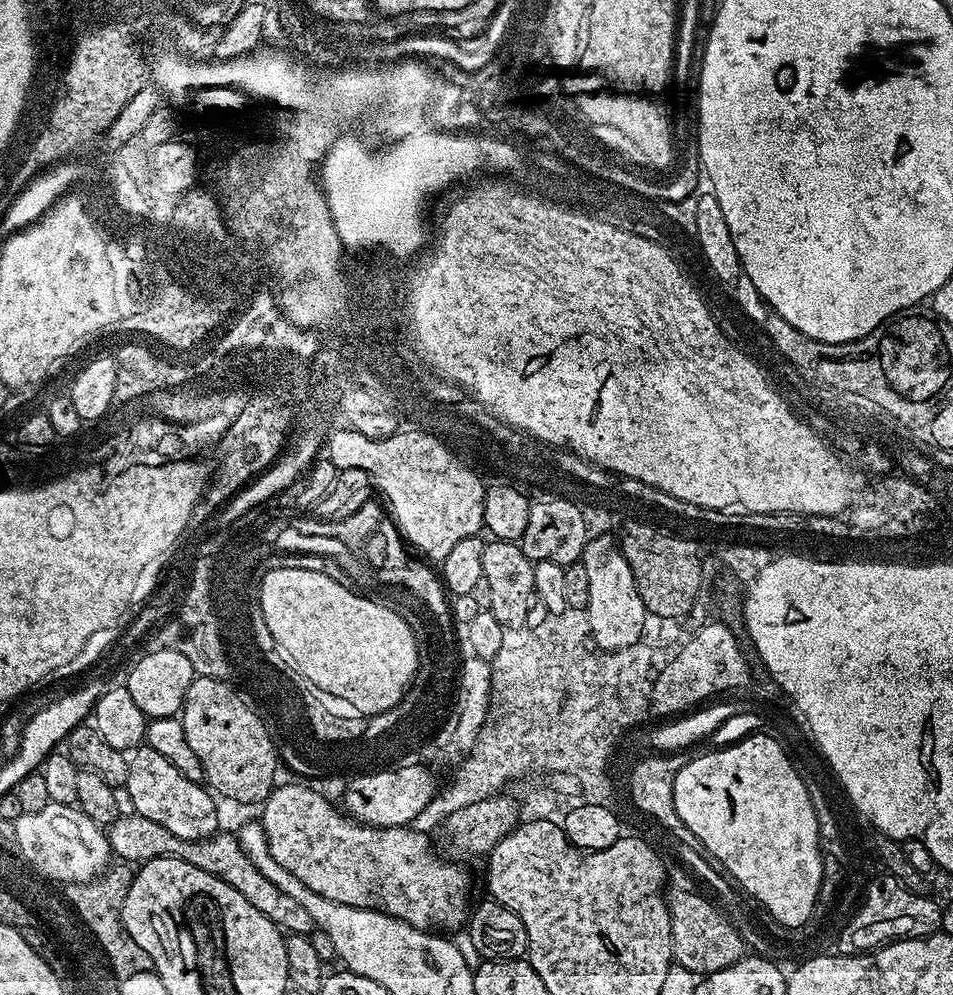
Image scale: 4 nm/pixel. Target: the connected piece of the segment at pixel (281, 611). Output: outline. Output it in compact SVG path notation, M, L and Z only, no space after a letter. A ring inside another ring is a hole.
M269 567L269 572L259 577L260 582L260 605L262 606L262 614L266 618L266 626L270 630L270 634L274 638L277 649L283 655L289 653L295 656L291 663L297 663L304 672L307 672L305 681L309 685L320 684L320 687L327 688L328 691L336 693L337 696L342 696L346 700L351 700L356 708L360 708L365 713L381 713L382 711L390 710L394 705L407 694L409 688L412 687L413 680L416 676L416 670L419 666L418 647L415 646L414 634L411 632L410 626L402 619L395 607L384 604L379 604L376 600L371 600L373 597L368 594L361 594L359 591L353 590L347 583L339 584L332 576L327 576L323 570L298 570L288 568Z

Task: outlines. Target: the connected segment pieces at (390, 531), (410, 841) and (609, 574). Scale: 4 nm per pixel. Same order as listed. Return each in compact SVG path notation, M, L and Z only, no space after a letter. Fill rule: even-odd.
M368 501L363 503L355 513L352 513L342 520L320 520L320 528L322 528L322 530L316 530L313 534L316 536L334 537L353 549L358 546L358 541L366 541L367 549L370 550L374 550L376 545L380 544L378 540L384 538L384 542L382 542L382 546L378 551L382 553L382 557L384 557L384 561L378 564L377 569L379 585L383 587L394 586L396 590L405 593L409 591L420 591L420 588L426 588L426 596L437 596L438 592L444 588L439 575L433 569L432 571L427 571L427 567L424 566L419 568L410 566L409 562L412 562L416 556L412 555L409 549L406 549L407 551L401 550L403 547L405 548L406 544L400 530L397 529L395 525L395 521L392 520L390 516L385 518L384 530L386 530L386 532L384 532L384 536L380 536L382 532L378 530L378 518L376 518L376 524L374 524L374 510L372 510L372 518L368 518L366 512L368 512ZM368 526L370 526L370 528L368 528ZM374 526L376 526L376 528L374 528Z
M301 782L292 783L273 787L267 800L263 801L264 813L258 816L268 849L278 866L294 874L298 882L310 886L314 894L322 894L322 898L330 898L346 906L373 908L375 912L384 912L425 930L460 930L465 927L470 916L468 895L472 892L472 880L466 869L456 864L443 864L436 857L428 841L429 833L416 832L411 826L376 828L372 824L362 824L340 812L336 804L328 808L324 805L325 800L319 800Z
M611 534L593 536L584 547L582 562L590 578L590 602L586 611L592 644L609 654L634 646L634 642L638 642L646 632L646 609L638 594L630 562L626 562L622 552L617 551Z

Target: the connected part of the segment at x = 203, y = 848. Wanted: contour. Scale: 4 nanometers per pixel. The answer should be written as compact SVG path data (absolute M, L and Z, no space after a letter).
M137 815L120 816L106 828L113 857L133 866L145 864L154 858L182 858L190 862L190 866L198 866L198 870L206 870L206 874L214 874L214 878L222 878L222 882L234 886L234 890L238 890L238 894L242 894L242 898L246 898L246 902L250 902L254 910L262 910L262 914L266 914L270 922L274 922L276 927L285 933L312 932L314 925L310 913L295 898L290 898L285 892L278 890L278 886L274 886L274 882L270 882L270 878L266 878L254 866L254 862L250 862L246 850L242 850L239 835L232 833L231 836L224 831L217 831L216 835L201 840L187 840L178 838L178 834L170 834L166 826L158 826L158 822L150 822L150 818Z

